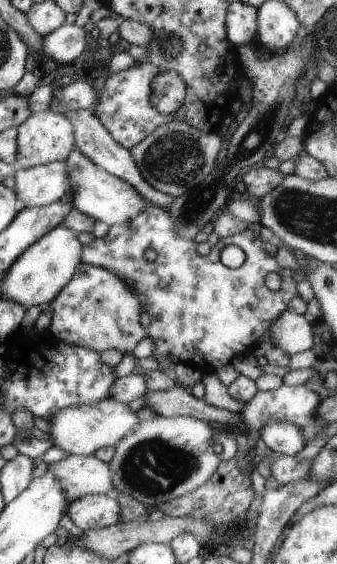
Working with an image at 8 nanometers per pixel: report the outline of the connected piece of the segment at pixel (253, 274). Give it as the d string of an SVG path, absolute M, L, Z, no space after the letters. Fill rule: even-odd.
M156 205L146 208L128 222L111 226L102 238L95 238L84 245L81 262L105 268L121 276L121 279L139 296L145 311L151 316L150 326L146 329L147 336L153 340L153 355L156 360L182 360L194 362L204 372L215 372L218 368L231 364L234 356L252 354L260 336L267 332L271 324L282 314L292 298L298 296L297 282L294 274L300 269L282 269L278 262L267 254L262 247L259 233L251 232L250 228L238 234L221 238L211 248L210 254L200 256L196 251L197 244L192 240L181 239L173 231L170 213ZM228 244L234 244L245 252L244 263L239 268L230 268L220 261L220 252ZM146 252L156 252L157 257L149 261ZM272 271L282 271L283 288L273 291L266 286L266 275Z

